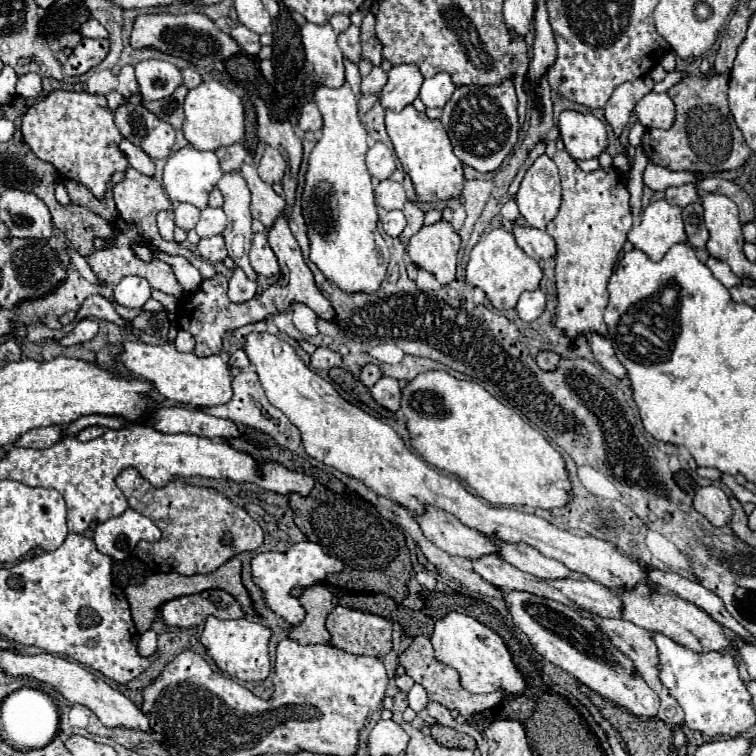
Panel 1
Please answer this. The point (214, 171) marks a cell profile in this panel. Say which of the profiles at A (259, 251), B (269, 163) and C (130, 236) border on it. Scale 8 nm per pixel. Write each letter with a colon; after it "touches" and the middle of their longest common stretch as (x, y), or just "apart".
A: apart
B: apart
C: touches (169, 197)

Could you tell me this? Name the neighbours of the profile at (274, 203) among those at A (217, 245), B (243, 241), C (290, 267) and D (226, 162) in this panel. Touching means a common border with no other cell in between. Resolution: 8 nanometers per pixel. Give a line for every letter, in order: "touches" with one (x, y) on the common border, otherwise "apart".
A: apart
B: touches (249, 191)
C: touches (277, 219)
D: touches (243, 163)

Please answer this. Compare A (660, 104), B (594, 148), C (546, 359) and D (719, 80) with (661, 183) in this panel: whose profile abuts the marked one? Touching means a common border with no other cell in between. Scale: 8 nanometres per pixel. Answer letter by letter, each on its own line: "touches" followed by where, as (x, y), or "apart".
A: apart
B: apart
C: apart
D: touches (671, 169)

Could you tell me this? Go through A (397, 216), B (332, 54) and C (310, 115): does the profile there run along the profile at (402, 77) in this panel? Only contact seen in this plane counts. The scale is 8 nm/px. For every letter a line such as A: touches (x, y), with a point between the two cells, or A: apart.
A: apart
B: apart
C: apart

